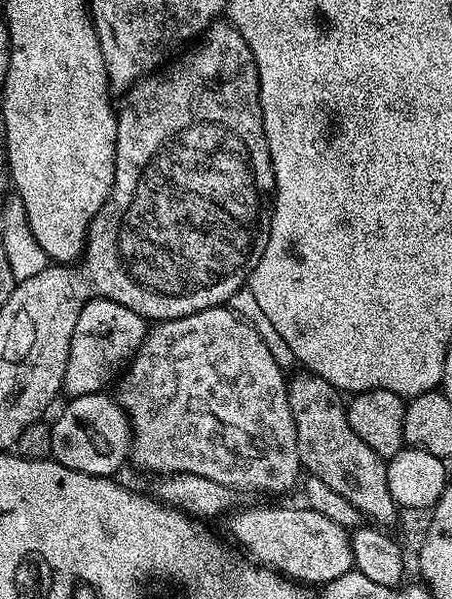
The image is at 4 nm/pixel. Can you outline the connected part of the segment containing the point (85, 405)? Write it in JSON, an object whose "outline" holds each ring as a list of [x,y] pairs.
{"outline":[[[96,391],[90,395],[75,395],[61,411],[61,416],[51,423],[51,458],[67,469],[88,475],[116,476],[131,455],[131,428],[125,410],[112,394]]]}

